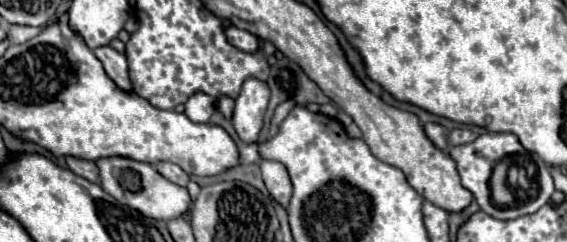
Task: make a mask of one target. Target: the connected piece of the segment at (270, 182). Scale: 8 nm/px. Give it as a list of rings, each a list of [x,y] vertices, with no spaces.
[[[263,160],[261,162],[261,172],[263,172],[263,182],[269,190],[269,194],[283,206],[289,206],[291,200],[291,180],[287,174],[287,168],[279,162],[273,160]]]

